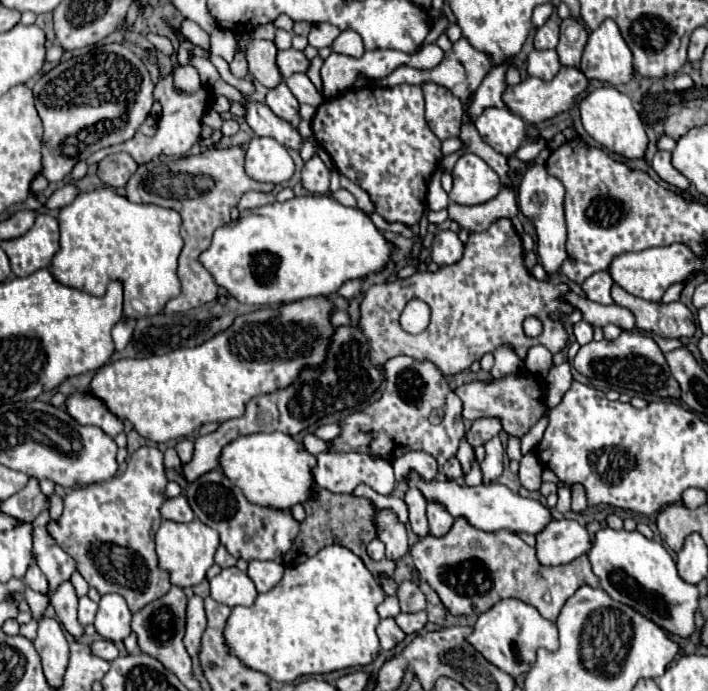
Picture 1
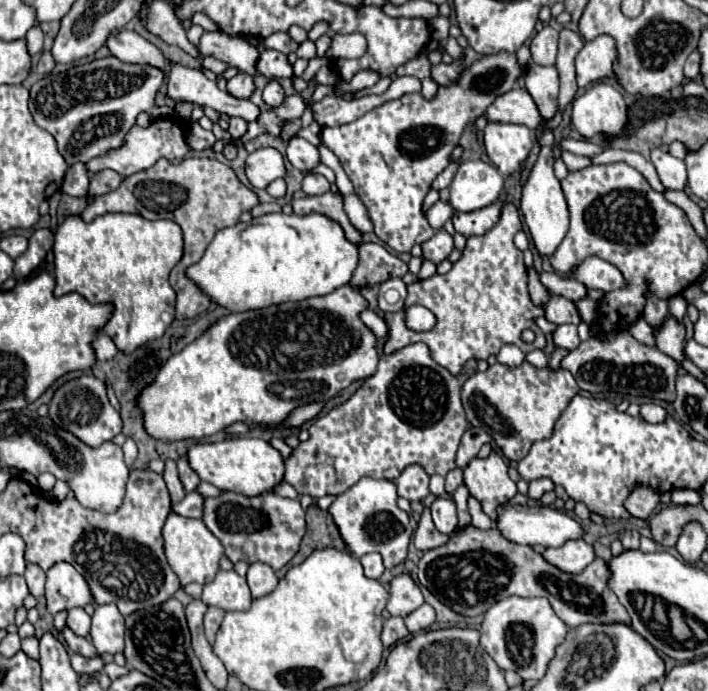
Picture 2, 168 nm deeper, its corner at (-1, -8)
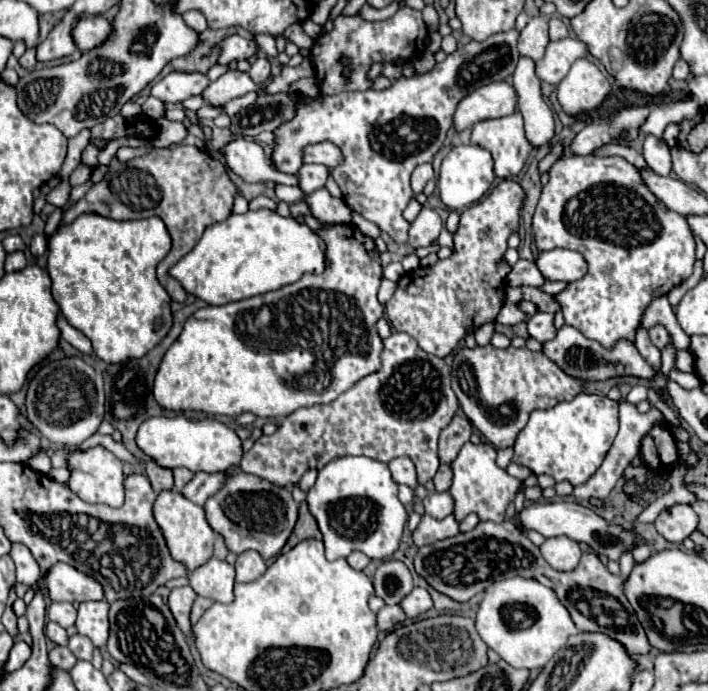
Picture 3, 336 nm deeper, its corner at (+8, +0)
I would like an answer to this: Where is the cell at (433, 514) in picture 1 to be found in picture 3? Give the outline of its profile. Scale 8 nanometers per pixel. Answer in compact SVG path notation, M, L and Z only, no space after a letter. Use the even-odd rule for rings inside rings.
M434 491L428 497L424 497L422 503L424 503L426 513L432 515L434 519L444 519L444 517L454 513L454 499L452 499L452 495L448 491L444 491L444 493Z

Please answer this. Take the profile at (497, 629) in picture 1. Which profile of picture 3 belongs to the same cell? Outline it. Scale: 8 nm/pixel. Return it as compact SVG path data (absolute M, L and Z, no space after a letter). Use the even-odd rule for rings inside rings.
M522 577L492 583L486 589L476 613L476 631L490 649L518 669L544 667L568 643L568 637L578 633L568 609L554 591L536 579Z

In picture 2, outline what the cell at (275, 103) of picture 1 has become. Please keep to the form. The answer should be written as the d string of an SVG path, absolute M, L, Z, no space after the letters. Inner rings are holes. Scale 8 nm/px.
M271 81L271 83L263 89L263 101L265 101L269 107L281 107L281 105L283 105L285 93L283 93L283 87L279 85L279 81Z

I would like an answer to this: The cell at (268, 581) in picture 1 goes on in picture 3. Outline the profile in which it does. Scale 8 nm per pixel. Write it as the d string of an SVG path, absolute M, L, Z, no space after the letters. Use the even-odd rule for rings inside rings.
M244 551L236 559L236 581L238 583L250 583L258 579L266 571L266 563L258 551Z

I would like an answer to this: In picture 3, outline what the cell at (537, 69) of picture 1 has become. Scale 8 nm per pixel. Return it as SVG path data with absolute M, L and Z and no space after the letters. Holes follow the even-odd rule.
M520 57L514 71L514 89L518 95L518 111L524 117L528 141L538 149L554 137L554 117L542 99L540 79L534 73L534 61Z

